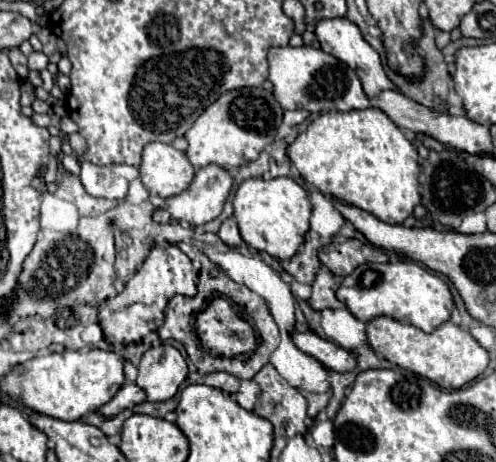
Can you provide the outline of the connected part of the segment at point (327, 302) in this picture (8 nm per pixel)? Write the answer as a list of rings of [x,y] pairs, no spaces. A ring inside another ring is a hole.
[[[322,268],[312,284],[312,296],[308,300],[310,308],[318,310],[318,312],[322,312],[324,308],[332,308],[332,310],[344,308],[344,304],[334,296],[336,288],[338,288],[338,284],[336,284],[332,272],[328,272],[328,268]]]

